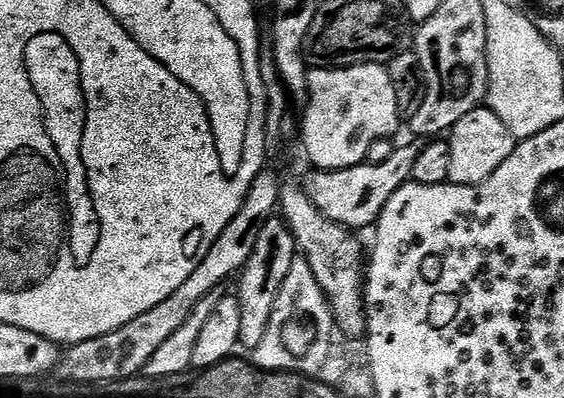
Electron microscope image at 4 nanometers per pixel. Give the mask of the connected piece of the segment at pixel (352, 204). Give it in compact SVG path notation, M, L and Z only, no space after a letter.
M420 143L405 144L402 148L394 147L393 153L379 165L366 162L334 172L314 171L314 176L309 181L304 181L305 193L309 195L311 202L315 202L315 206L319 206L319 210L323 210L323 214L327 214L327 218L331 218L336 224L344 224L350 230L361 230L357 228L365 228L368 224L369 227L376 225L383 206L391 202L391 194L395 194L395 190L412 181L415 162L421 150Z

